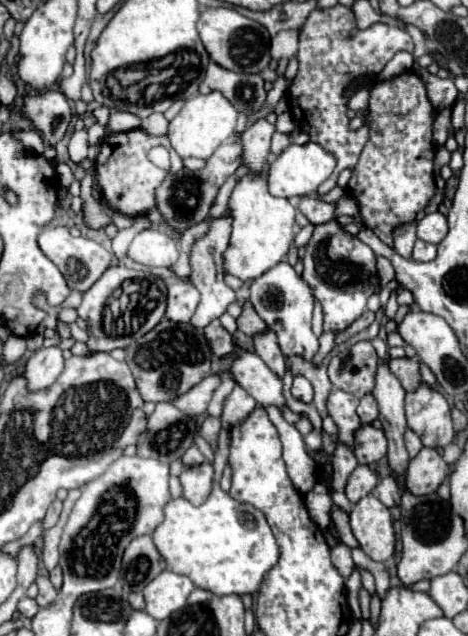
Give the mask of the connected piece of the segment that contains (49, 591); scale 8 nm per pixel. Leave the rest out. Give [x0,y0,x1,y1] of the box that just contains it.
[35,577,57,609]

